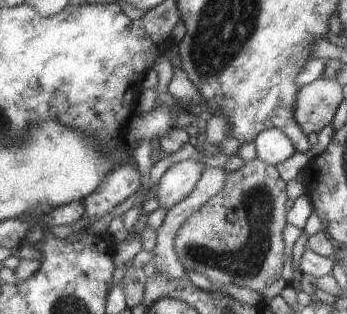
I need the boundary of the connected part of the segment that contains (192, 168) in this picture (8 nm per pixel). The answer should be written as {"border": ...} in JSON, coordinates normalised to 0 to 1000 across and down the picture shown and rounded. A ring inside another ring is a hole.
{"border":[[[556,503],[493,529],[458,576],[450,631],[461,656],[493,672],[513,646],[533,640],[559,615],[602,535],[585,513]]]}

